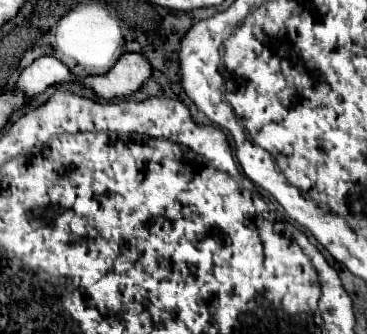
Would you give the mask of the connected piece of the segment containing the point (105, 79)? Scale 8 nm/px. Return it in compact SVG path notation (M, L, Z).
M123 54L111 72L105 76L87 76L81 80L81 84L93 88L97 96L111 100L135 92L149 76L151 66L141 54Z

